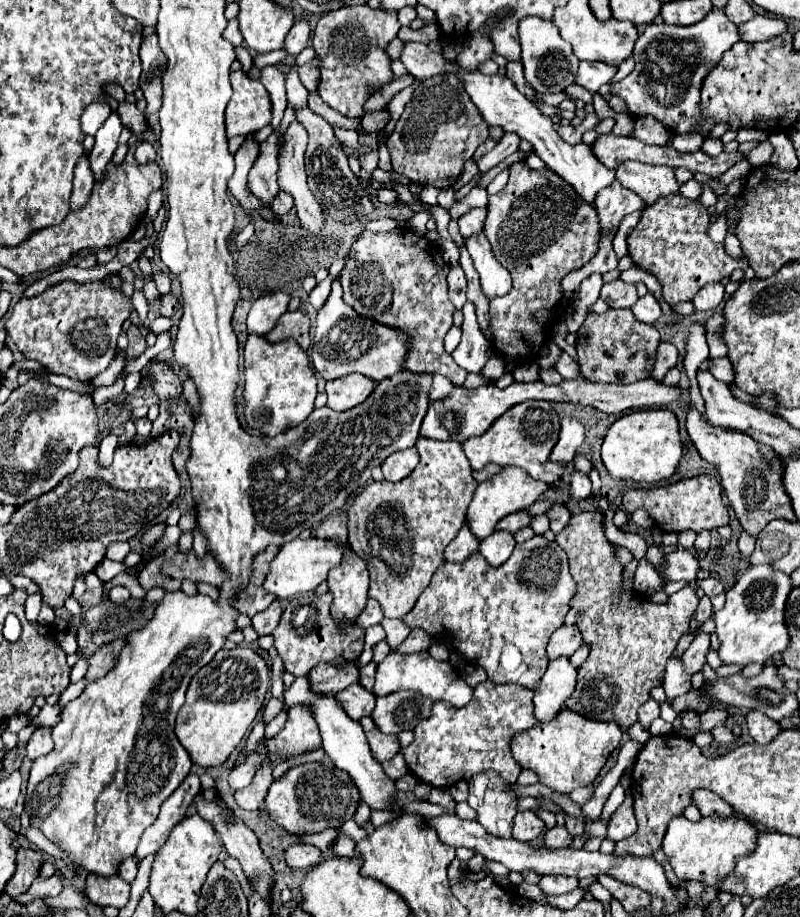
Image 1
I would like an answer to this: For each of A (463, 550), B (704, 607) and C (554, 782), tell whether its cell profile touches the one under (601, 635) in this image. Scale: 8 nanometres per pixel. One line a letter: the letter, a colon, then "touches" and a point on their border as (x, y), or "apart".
A: apart
B: touches (696, 605)
C: touches (594, 719)

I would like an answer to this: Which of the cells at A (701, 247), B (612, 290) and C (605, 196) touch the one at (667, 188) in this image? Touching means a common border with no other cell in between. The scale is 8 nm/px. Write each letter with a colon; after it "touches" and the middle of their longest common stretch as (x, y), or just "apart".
A: touches (662, 196)
B: apart
C: touches (632, 190)

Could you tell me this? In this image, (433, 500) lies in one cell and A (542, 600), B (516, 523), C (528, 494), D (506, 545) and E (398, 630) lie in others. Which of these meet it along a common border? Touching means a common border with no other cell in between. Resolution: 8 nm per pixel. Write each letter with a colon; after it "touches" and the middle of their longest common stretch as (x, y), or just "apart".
A: touches (423, 590)
B: apart
C: touches (470, 501)
D: apart
E: touches (392, 618)

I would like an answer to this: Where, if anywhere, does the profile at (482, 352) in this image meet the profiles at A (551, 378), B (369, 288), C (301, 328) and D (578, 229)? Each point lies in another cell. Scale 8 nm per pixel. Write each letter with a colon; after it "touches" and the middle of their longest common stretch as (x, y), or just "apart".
A: apart
B: touches (459, 364)
C: apart
D: touches (488, 341)

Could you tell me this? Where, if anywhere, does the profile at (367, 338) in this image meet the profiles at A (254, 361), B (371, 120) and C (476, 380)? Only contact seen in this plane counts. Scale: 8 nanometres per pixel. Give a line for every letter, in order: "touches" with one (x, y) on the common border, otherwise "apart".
A: touches (312, 364)
B: apart
C: apart

